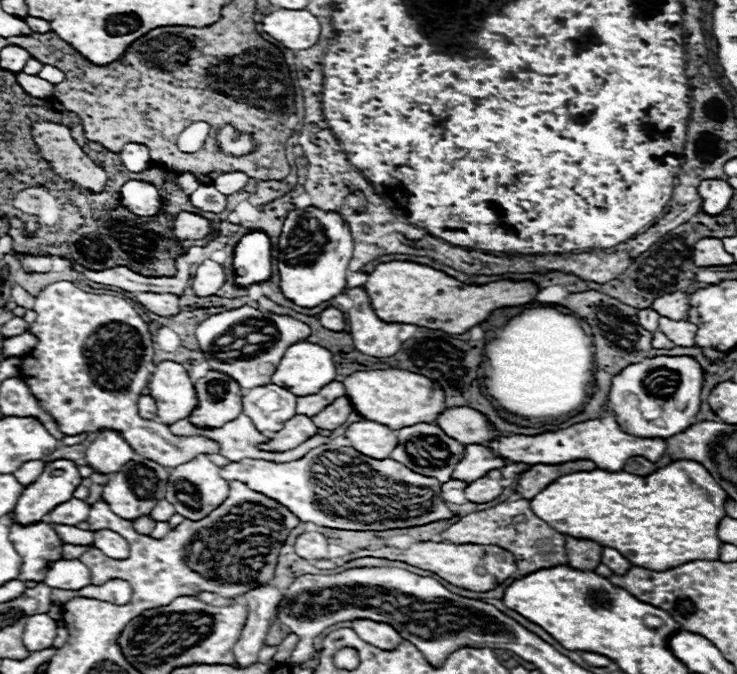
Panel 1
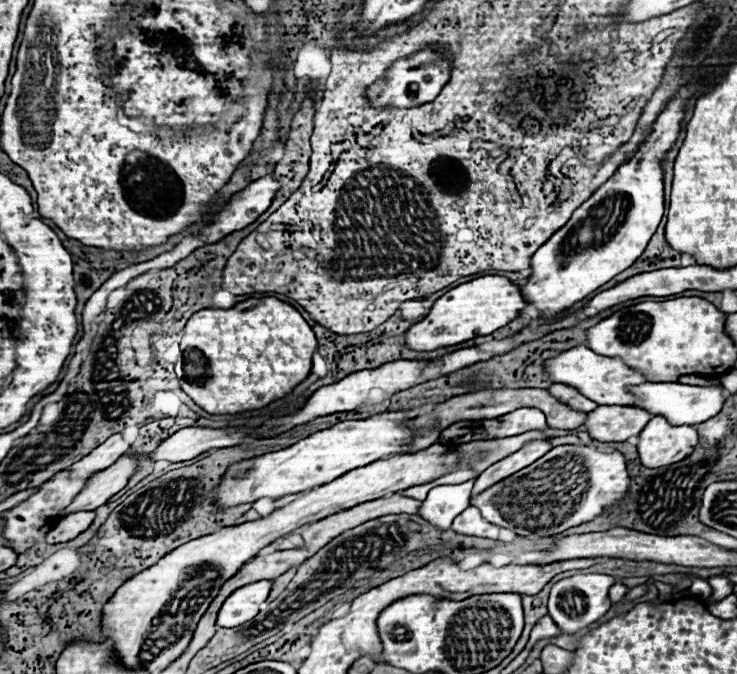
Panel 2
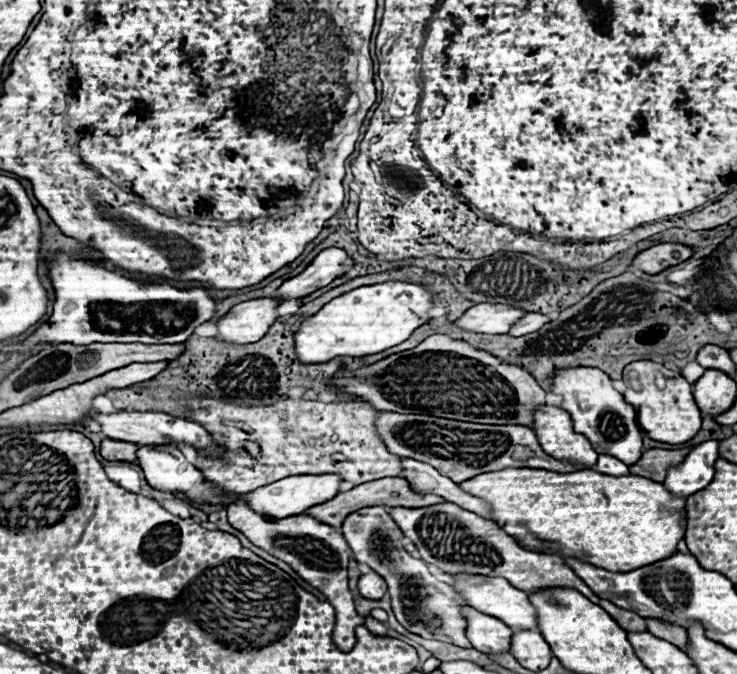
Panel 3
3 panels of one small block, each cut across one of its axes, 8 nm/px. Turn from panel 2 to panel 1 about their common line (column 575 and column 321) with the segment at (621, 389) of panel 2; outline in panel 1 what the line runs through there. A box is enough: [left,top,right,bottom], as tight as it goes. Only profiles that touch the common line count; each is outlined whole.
[272,342,336,396]

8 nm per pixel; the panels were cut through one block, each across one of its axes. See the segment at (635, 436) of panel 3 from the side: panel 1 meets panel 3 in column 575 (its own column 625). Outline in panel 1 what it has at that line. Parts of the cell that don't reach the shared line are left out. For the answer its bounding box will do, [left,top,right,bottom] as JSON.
[610,356,704,438]

